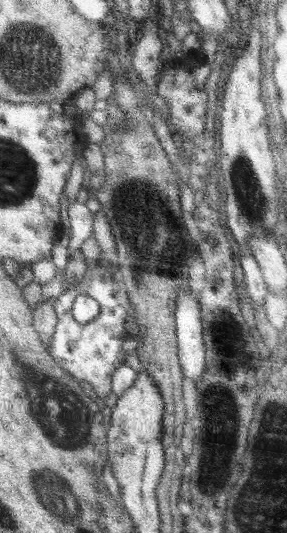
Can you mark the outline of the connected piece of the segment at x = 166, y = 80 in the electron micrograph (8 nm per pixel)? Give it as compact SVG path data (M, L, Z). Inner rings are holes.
M207 62L199 68L191 68L185 74L177 74L173 68L169 72L164 70L158 74L156 93L162 98L163 102L169 104L170 119L167 123L177 136L187 136L195 138L204 132L205 113L207 110L207 92L205 91L205 80L210 73L211 64Z

